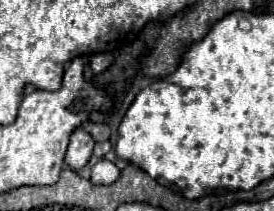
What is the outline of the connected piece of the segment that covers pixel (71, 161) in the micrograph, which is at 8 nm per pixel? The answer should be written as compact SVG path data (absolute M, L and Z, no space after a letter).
M81 126L75 128L73 134L71 134L71 140L69 140L69 148L67 148L67 154L65 154L65 162L73 170L81 170L89 162L89 158L91 158L93 144L95 144L95 140L91 138L91 134L87 134Z

